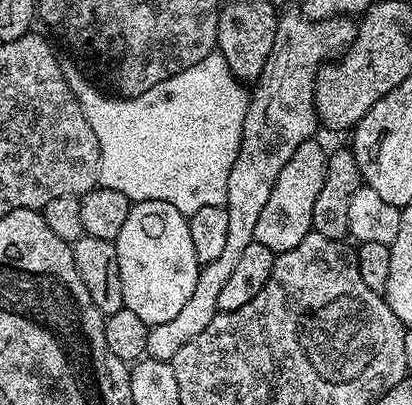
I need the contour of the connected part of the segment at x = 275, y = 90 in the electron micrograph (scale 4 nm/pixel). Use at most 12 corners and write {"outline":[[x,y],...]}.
{"outline":[[279,17],[230,166],[221,256],[146,353],[171,361],[218,294],[290,154],[317,135],[316,75],[352,18]]}

